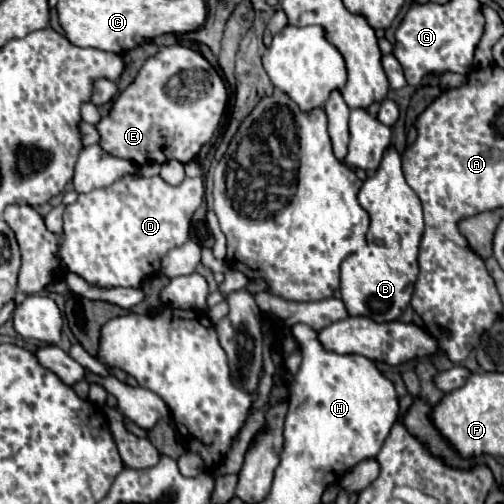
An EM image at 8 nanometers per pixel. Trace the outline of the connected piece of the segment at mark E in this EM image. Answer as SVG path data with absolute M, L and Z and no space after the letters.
M174 44L160 48L154 56L146 60L136 80L114 100L110 116L102 118L96 124L96 128L102 136L100 142L104 150L108 150L114 156L134 160L136 164L148 164L148 162L164 164L168 160L178 160L186 164L212 138L216 126L219 126L227 109L228 100L224 80L216 72L216 68L200 52Z

